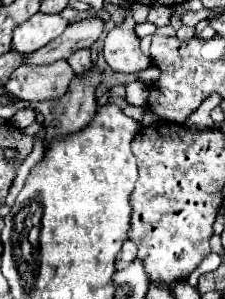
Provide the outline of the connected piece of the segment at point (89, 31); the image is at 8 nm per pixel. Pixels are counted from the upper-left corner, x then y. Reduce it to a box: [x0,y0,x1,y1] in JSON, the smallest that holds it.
[22,19,102,65]

